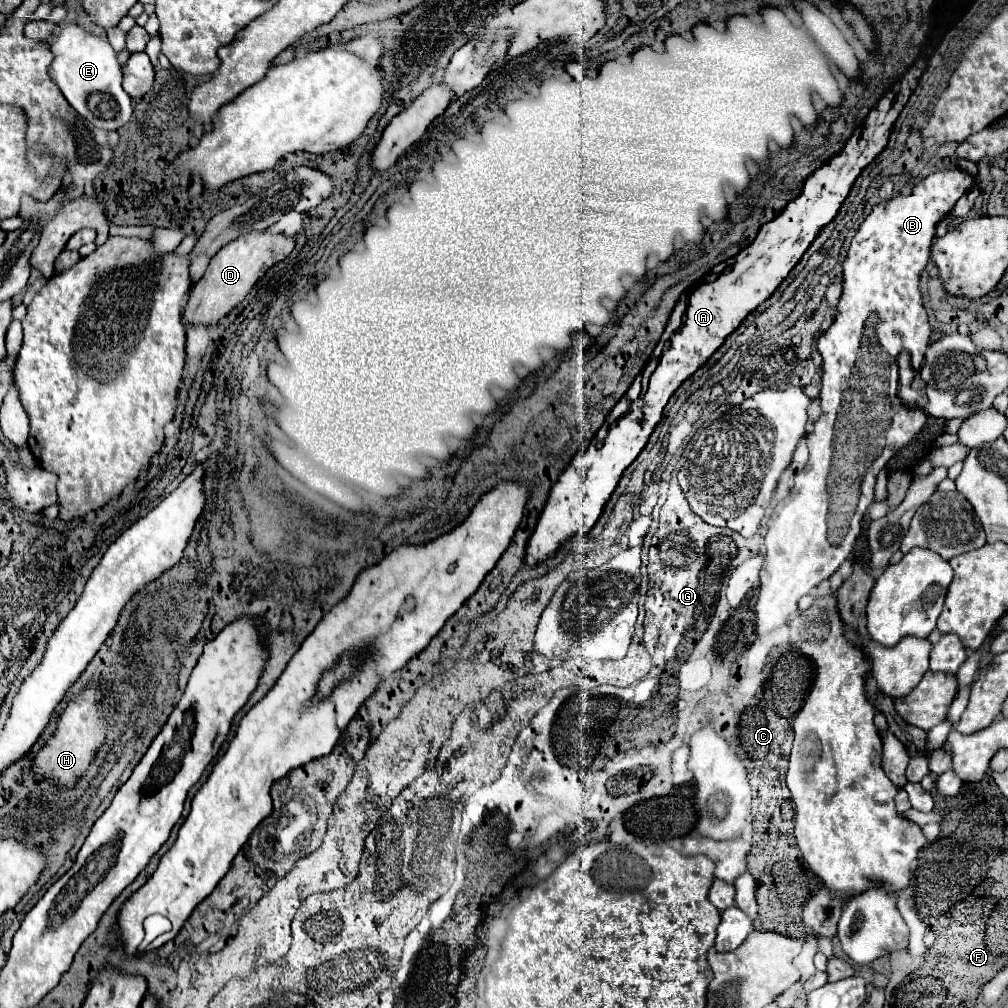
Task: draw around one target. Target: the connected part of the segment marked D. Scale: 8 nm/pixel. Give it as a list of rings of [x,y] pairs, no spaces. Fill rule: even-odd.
[[[249,232],[229,242],[211,258],[203,278],[197,284],[193,284],[189,300],[183,310],[183,318],[193,326],[217,324],[221,318],[225,318],[233,308],[237,308],[243,302],[243,298],[251,292],[257,280],[265,276],[269,268],[273,268],[277,262],[291,254],[293,246],[295,246],[293,238],[267,232]]]

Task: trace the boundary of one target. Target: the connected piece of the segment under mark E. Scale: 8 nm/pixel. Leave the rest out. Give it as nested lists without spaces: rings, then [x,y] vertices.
[[[65,24],[55,42],[51,42],[53,62],[49,76],[63,92],[67,102],[93,126],[117,130],[131,120],[131,98],[121,88],[121,66],[109,42],[85,32],[77,24]]]

